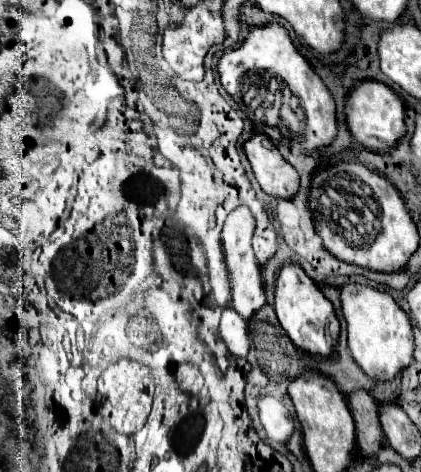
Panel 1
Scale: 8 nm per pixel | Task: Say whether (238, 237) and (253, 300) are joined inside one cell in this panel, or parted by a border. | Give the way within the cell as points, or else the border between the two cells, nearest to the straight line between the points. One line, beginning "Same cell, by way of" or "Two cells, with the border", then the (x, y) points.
Same cell, by way of (240, 248), (234, 254), (256, 299)

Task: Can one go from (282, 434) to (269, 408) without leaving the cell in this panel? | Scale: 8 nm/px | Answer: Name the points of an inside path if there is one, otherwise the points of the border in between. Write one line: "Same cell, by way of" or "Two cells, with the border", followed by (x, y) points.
Same cell, by way of (282, 421)

